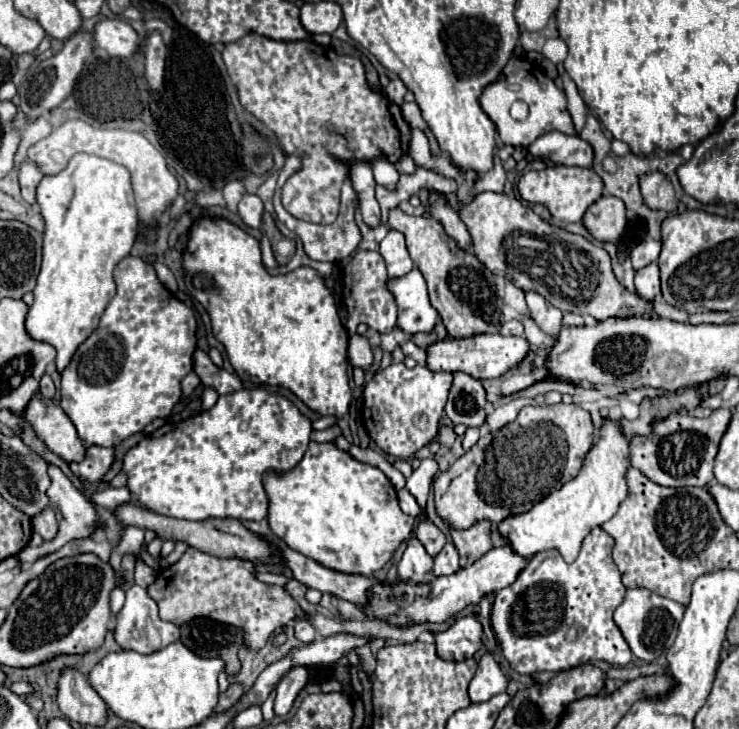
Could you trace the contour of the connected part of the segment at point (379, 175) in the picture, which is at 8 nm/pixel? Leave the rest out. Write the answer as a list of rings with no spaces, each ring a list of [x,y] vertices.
[[[377,159],[377,161],[371,161],[371,169],[373,169],[377,185],[381,185],[389,191],[395,191],[397,183],[399,183],[399,171],[395,169],[393,163],[389,163],[387,159]]]

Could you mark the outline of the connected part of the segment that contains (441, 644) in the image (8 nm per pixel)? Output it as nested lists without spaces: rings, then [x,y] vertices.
[[[461,617],[455,621],[453,627],[435,635],[437,655],[445,661],[465,661],[483,647],[481,637],[483,627],[477,617]]]

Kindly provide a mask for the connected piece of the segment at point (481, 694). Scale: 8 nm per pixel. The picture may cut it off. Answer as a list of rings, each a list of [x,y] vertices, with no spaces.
[[[483,655],[479,661],[479,669],[469,685],[469,697],[473,703],[485,703],[491,697],[503,693],[507,689],[507,677],[499,669],[499,663],[493,655]]]

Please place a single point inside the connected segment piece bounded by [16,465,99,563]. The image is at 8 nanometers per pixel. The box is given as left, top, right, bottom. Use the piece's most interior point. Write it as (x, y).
(75, 514)

